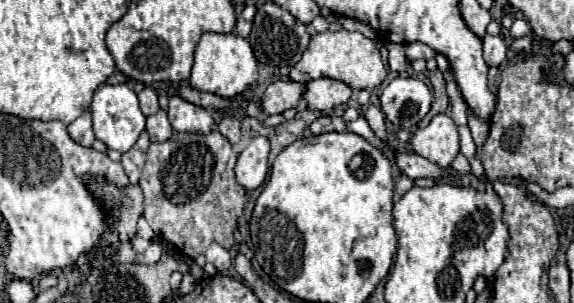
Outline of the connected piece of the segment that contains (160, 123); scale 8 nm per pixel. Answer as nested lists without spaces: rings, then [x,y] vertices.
[[[159,109],[155,115],[147,117],[147,133],[149,133],[151,141],[167,141],[171,137],[173,129],[171,129],[171,123],[169,123],[165,111]]]

